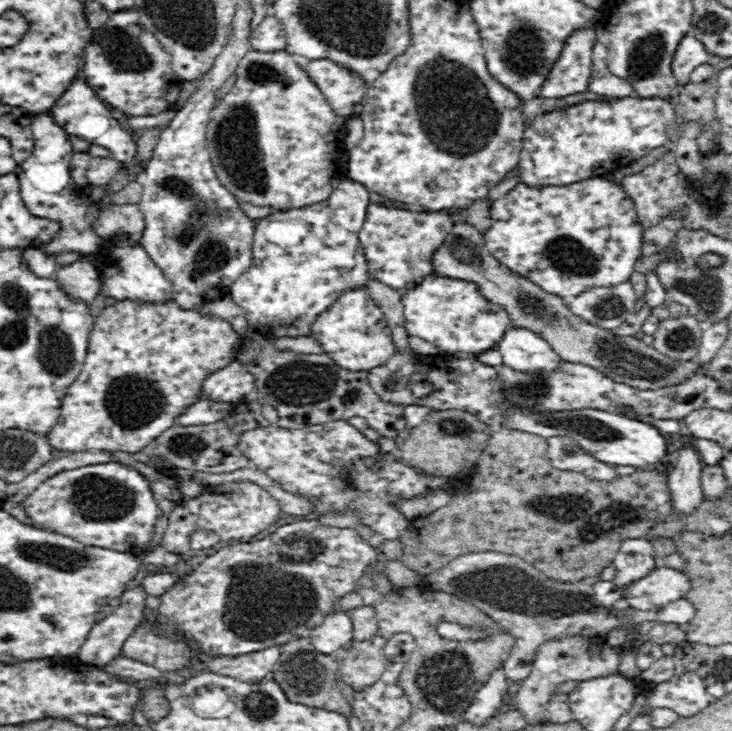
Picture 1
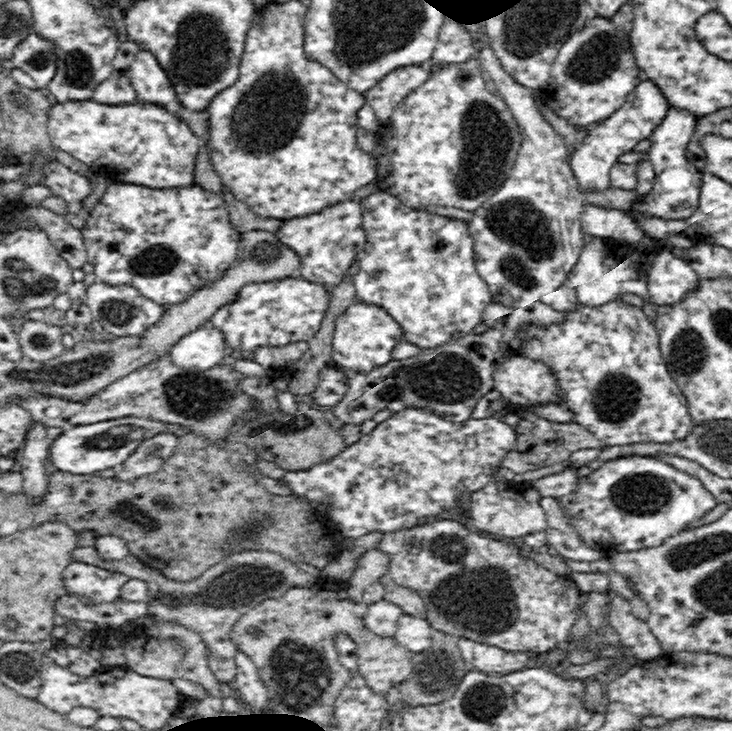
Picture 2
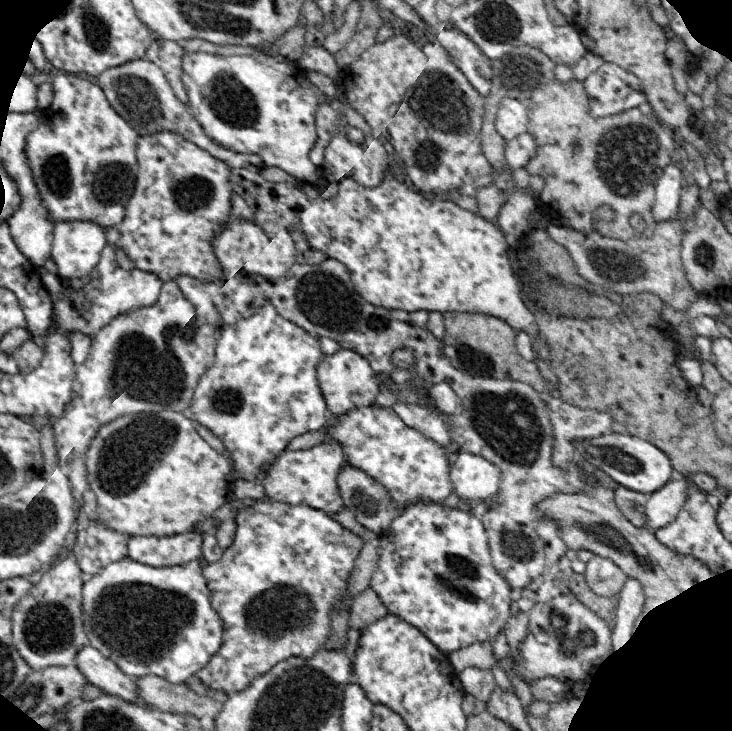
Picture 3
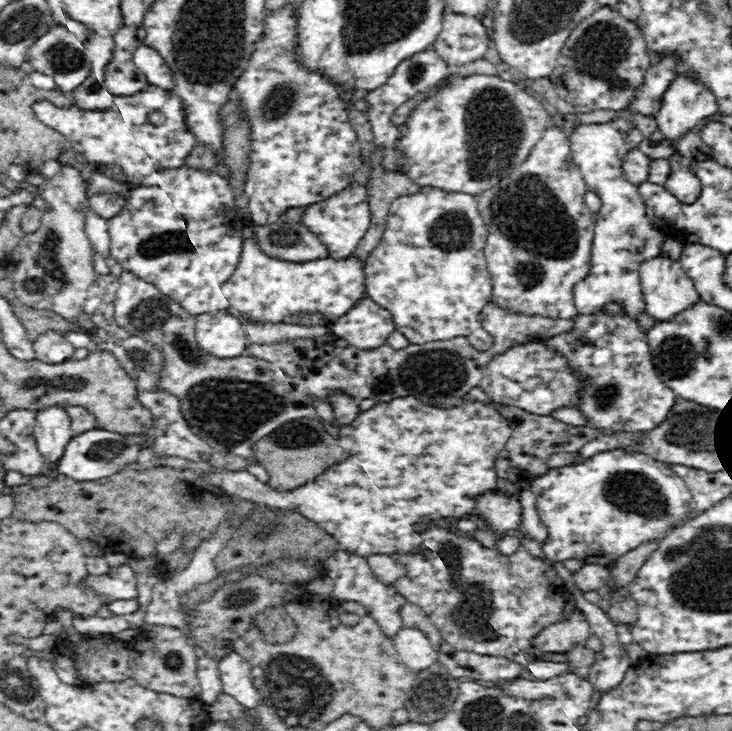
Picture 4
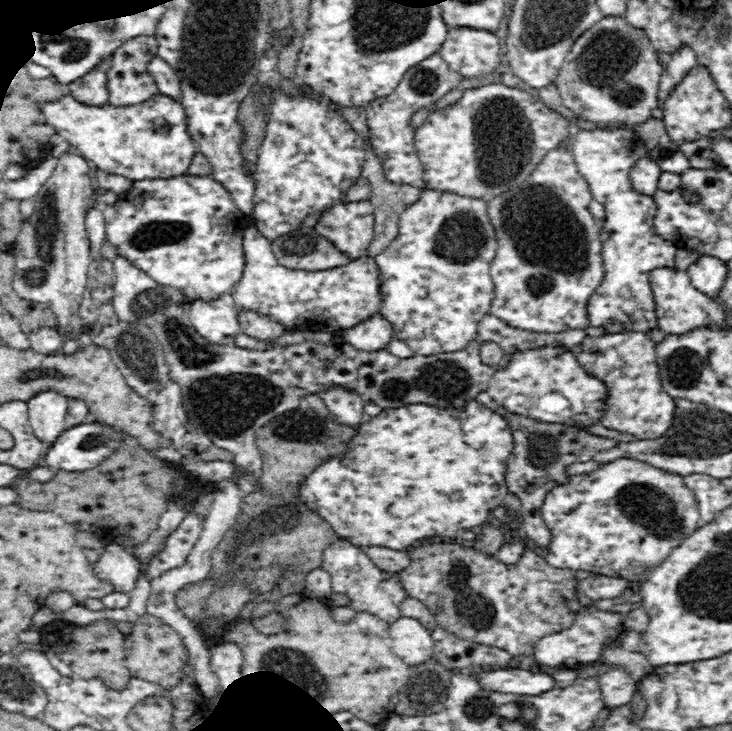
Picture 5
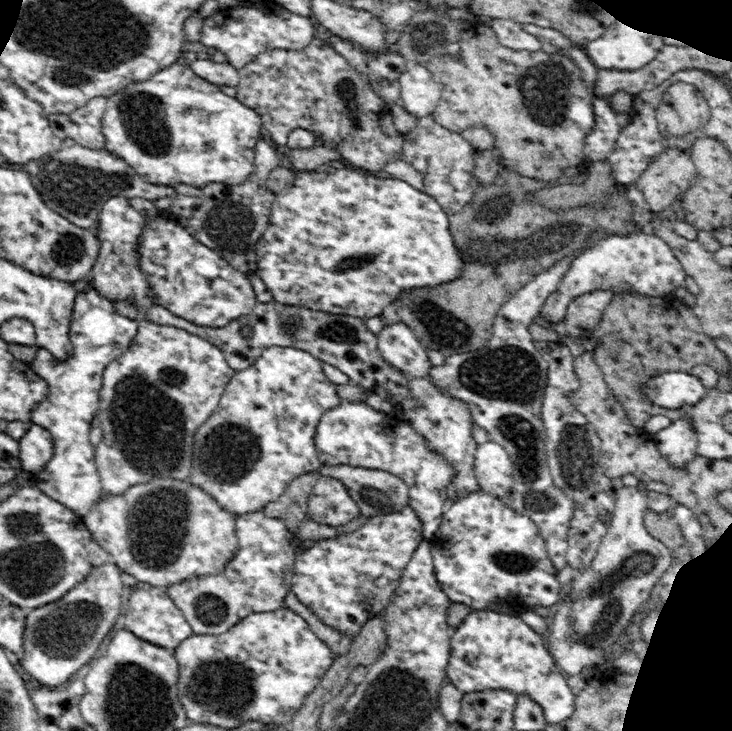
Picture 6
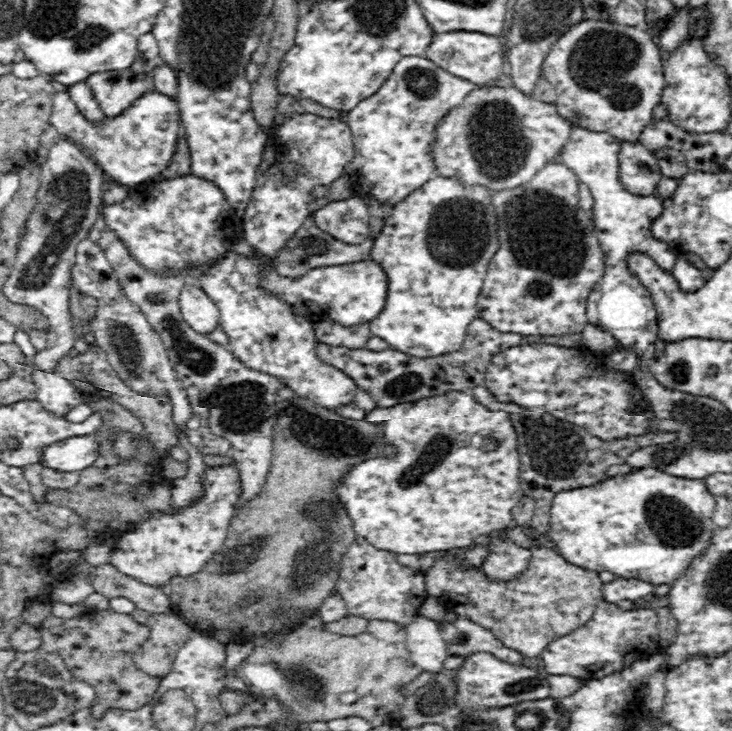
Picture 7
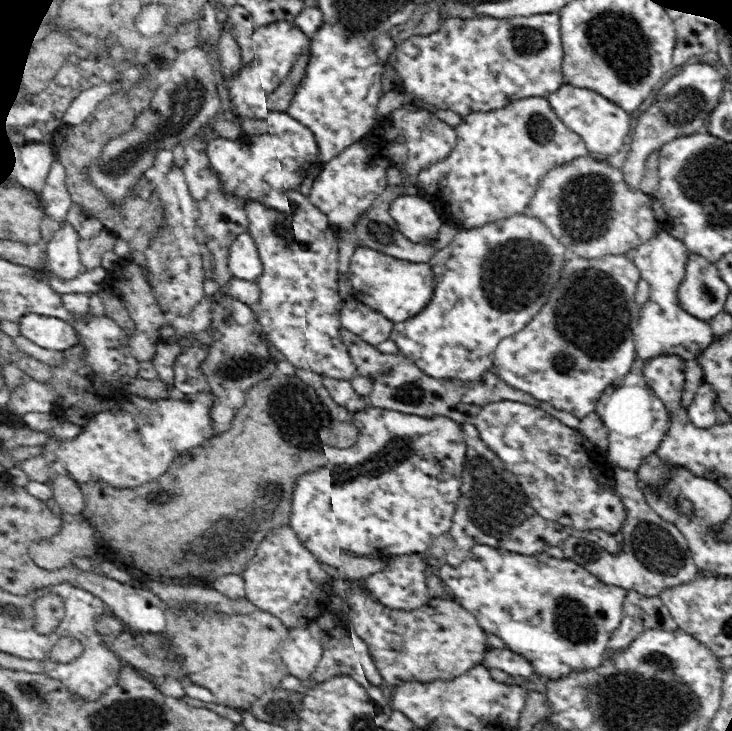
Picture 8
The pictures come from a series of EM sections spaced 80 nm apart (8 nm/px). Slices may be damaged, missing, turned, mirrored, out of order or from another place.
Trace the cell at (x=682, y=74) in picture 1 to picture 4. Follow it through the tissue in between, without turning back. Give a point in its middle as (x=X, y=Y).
(x=66, y=56)

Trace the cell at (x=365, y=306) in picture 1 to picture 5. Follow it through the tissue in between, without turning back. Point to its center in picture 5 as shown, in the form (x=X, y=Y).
(x=375, y=334)

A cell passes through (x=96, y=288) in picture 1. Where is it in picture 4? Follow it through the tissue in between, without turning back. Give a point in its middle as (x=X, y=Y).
(x=667, y=290)

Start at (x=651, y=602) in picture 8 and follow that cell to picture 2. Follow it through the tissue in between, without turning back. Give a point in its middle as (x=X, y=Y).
(x=725, y=489)

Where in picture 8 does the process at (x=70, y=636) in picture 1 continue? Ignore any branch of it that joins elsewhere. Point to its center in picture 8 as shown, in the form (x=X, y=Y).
(x=663, y=690)

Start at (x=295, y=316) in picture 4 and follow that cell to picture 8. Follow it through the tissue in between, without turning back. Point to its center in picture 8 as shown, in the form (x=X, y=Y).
(x=397, y=290)

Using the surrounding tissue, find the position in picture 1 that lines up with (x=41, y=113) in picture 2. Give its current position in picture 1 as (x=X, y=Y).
(x=679, y=108)

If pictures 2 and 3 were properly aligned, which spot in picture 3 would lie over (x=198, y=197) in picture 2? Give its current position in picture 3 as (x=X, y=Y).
(x=388, y=592)

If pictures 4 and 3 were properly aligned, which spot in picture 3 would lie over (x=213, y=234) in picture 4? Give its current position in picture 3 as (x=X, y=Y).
(x=412, y=545)

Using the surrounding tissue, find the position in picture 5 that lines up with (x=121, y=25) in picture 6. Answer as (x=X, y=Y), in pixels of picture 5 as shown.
(x=714, y=599)

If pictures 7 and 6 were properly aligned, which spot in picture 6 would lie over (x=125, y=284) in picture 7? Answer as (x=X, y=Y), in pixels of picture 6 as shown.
(x=554, y=522)

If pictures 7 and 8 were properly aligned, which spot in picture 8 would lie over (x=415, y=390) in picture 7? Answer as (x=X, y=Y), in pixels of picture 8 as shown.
(x=407, y=401)

